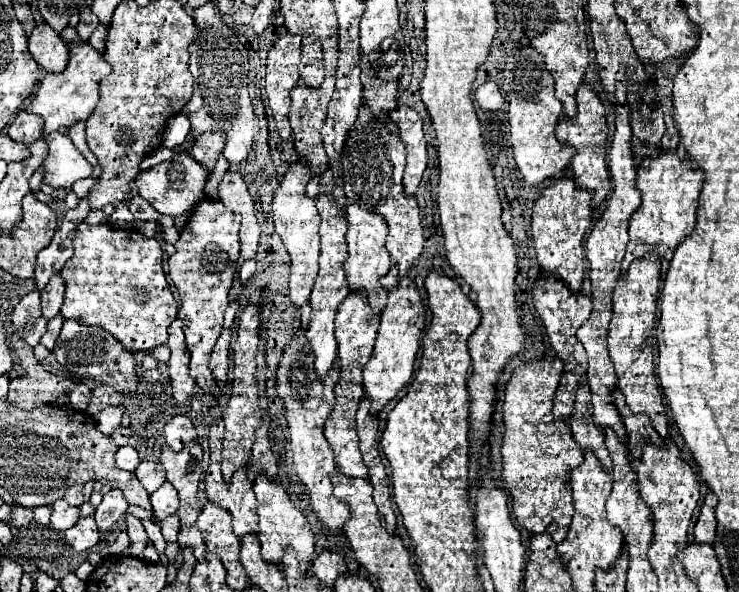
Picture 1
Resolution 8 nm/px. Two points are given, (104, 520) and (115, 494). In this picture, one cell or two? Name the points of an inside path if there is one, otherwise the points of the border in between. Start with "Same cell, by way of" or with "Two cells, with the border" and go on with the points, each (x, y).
Same cell, by way of (119, 510)

